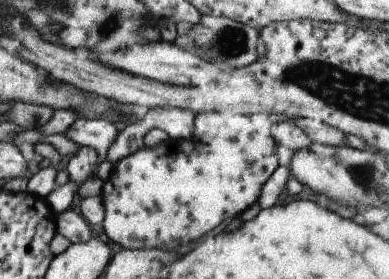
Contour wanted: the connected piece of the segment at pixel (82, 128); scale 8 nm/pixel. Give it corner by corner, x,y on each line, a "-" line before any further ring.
78,119
66,131
66,135
70,139
74,139
78,143
78,146
96,149
98,151
99,161
103,162
106,160
106,153
108,153
110,145
116,141
116,135
118,135
119,130
121,130
121,125
115,122

